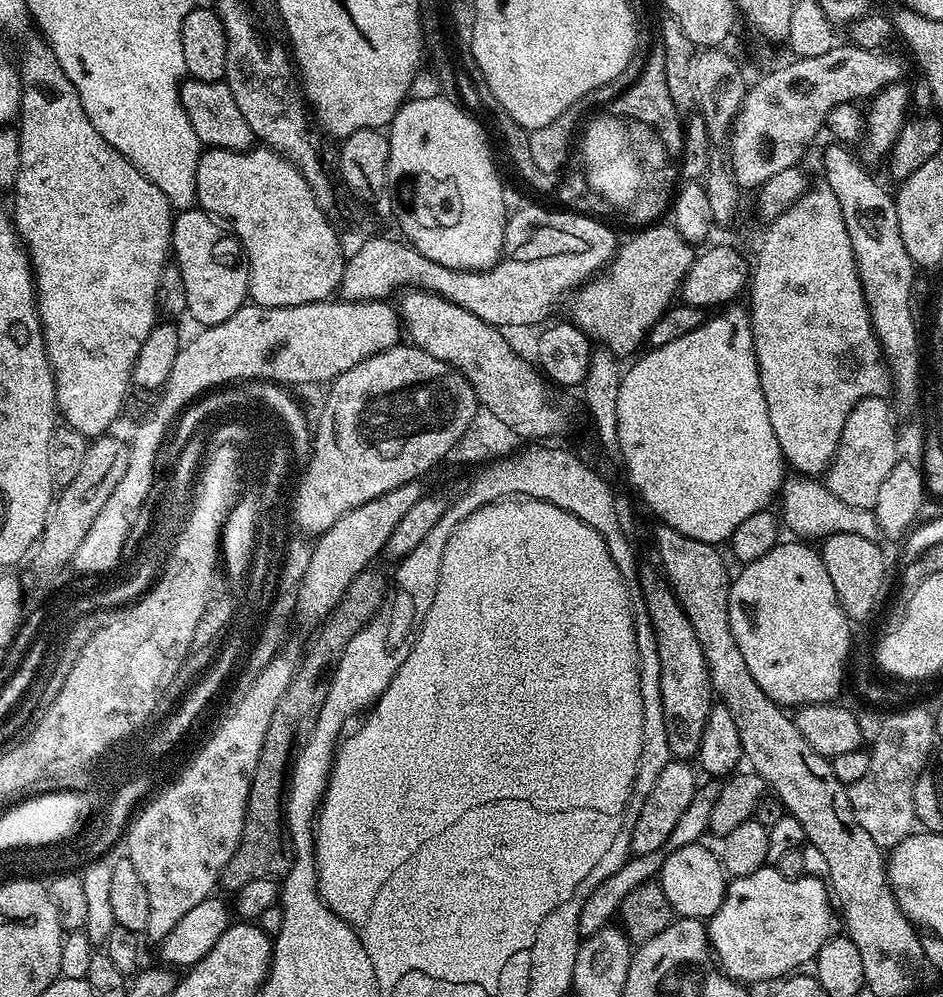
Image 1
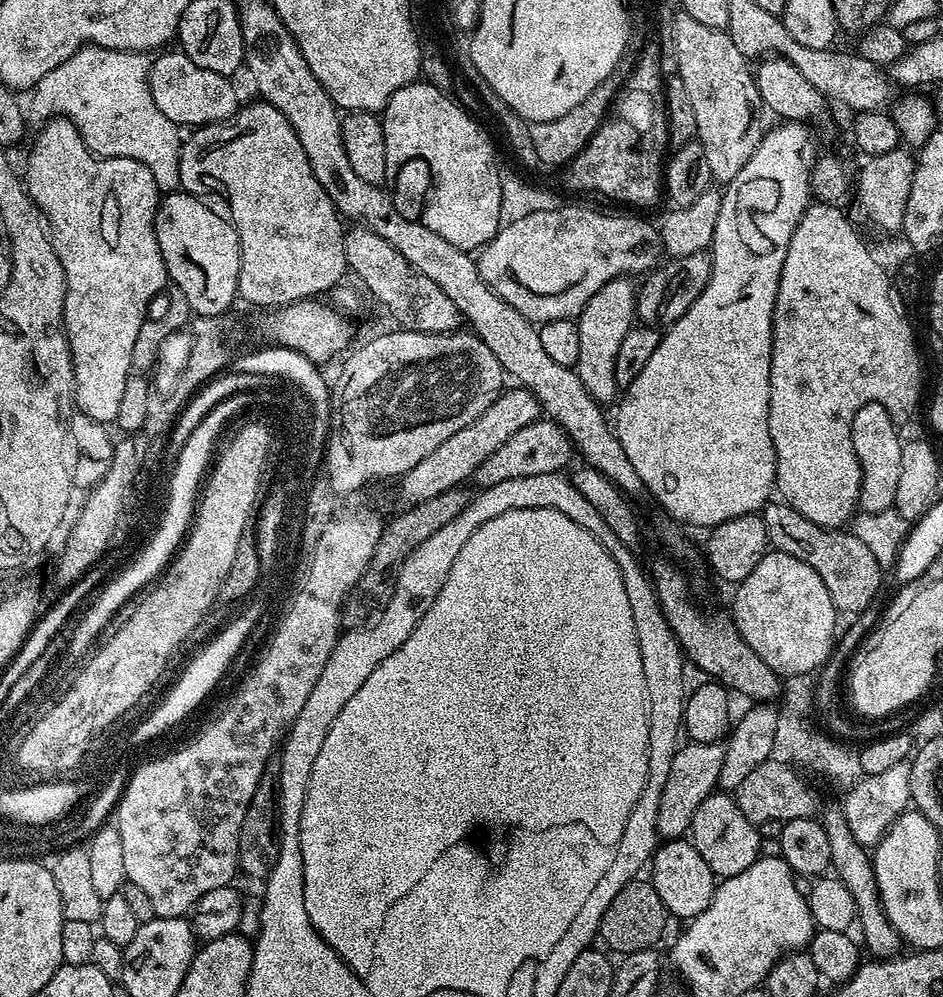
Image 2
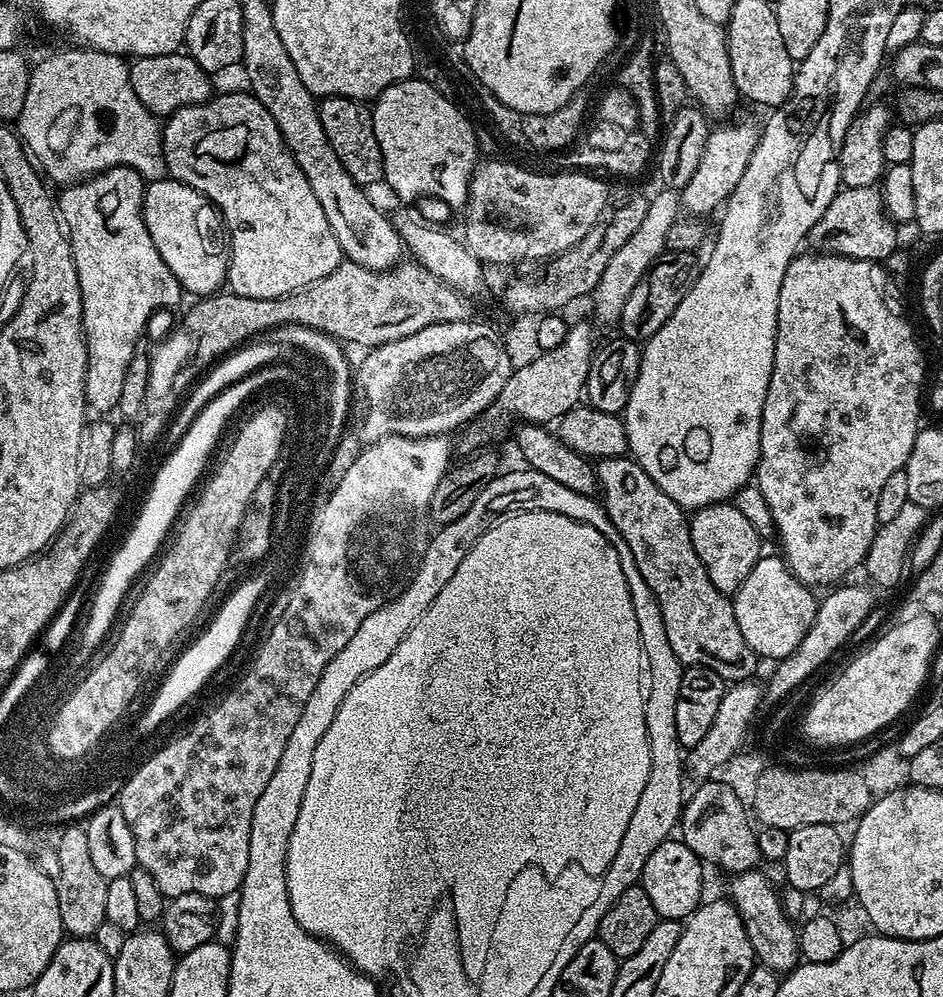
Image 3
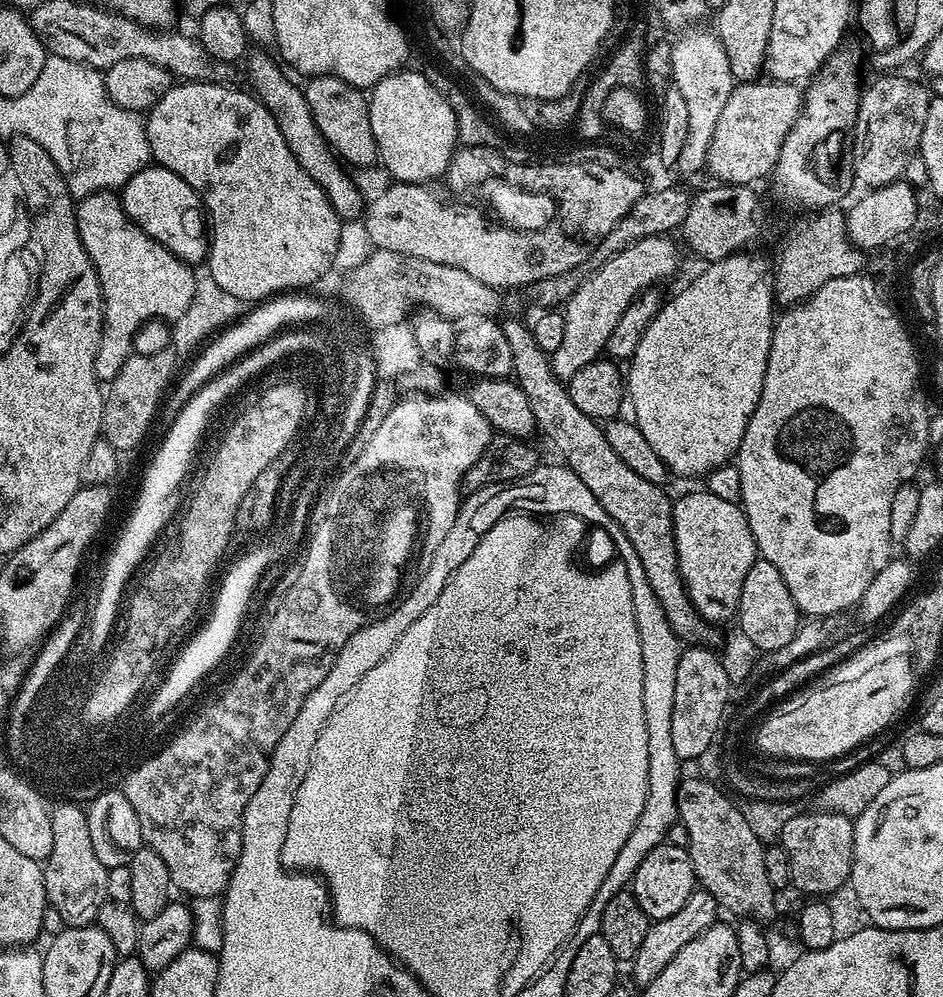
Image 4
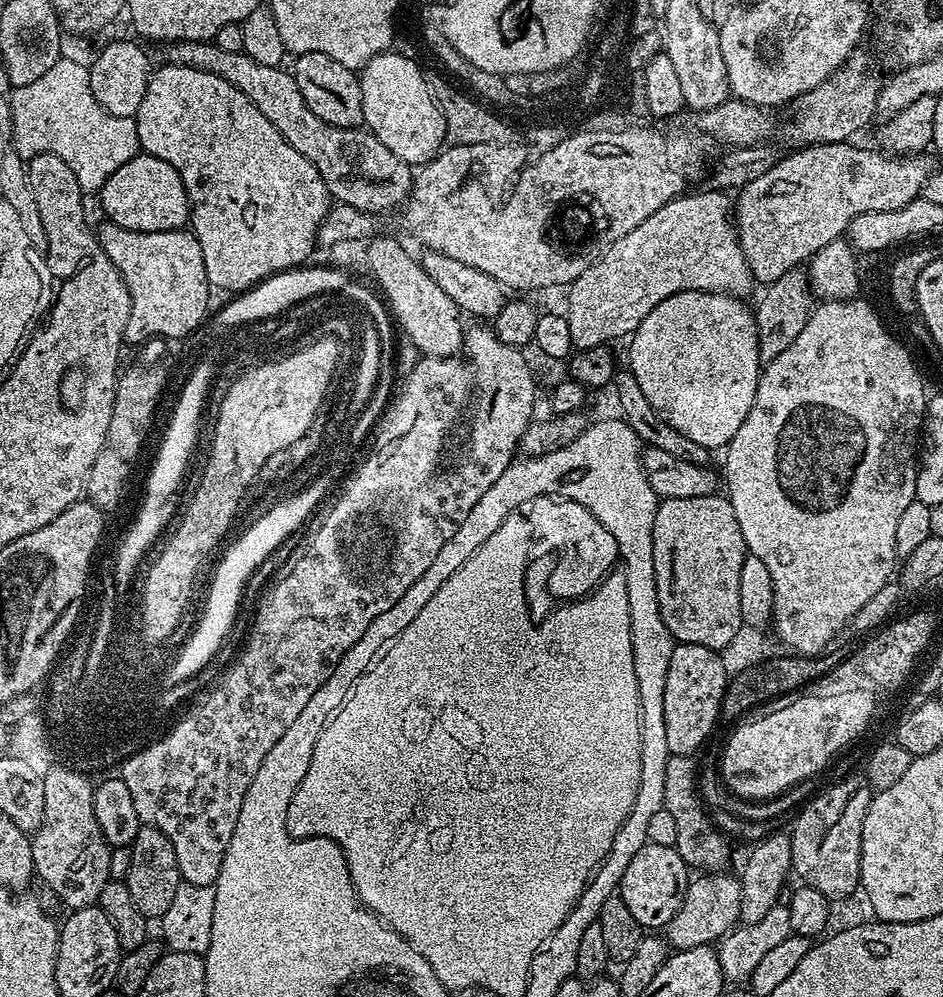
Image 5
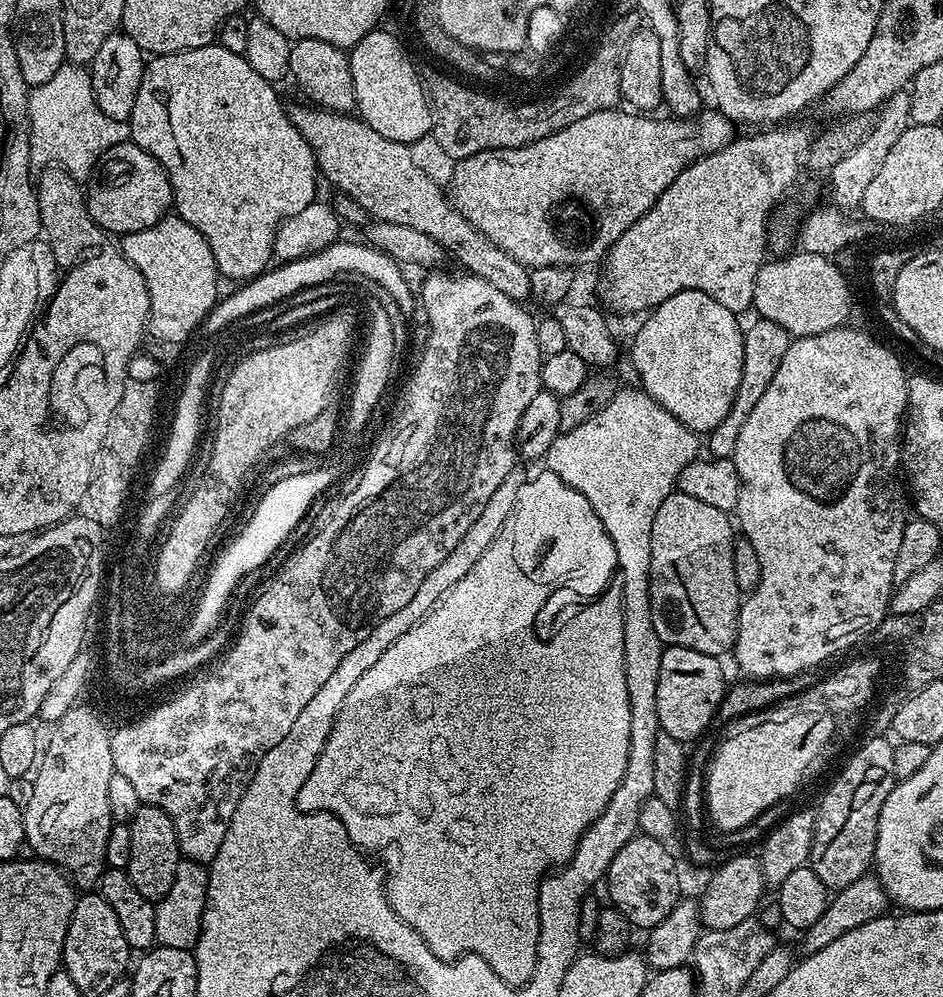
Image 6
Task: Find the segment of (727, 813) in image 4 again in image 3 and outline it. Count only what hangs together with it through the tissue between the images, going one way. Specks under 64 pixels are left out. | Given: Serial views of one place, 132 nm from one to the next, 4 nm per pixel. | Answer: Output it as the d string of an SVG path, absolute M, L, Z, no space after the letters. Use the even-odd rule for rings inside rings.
M760 870L737 872L731 877L727 895L736 913L742 918L746 934L750 938L753 957L763 967L774 970L778 974L787 974L796 969L801 963L800 933L797 925L788 921L784 908L780 905L780 896L772 889L772 884L760 873Z

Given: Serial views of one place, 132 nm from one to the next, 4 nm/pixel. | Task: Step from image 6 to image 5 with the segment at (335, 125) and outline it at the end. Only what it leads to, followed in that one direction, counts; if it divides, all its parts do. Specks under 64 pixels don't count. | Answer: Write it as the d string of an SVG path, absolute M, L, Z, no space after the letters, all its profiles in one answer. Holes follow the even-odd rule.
M173 40L167 45L163 59L174 66L188 66L194 70L206 70L206 74L218 74L230 86L242 90L258 110L286 138L288 145L302 154L318 170L333 201L360 209L363 212L381 214L405 201L412 189L414 172L411 165L402 162L391 153L378 137L362 128L332 127L322 121L308 106L298 90L291 71L283 67L261 66L242 52L222 50L214 42L186 42Z

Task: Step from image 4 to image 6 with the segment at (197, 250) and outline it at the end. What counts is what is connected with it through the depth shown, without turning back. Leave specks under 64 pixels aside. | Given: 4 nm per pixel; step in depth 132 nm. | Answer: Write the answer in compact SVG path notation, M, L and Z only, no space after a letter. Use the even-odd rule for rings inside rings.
M131 142L114 146L105 154L98 171L87 181L86 199L92 221L105 232L121 237L154 226L173 207L166 170L150 153Z

